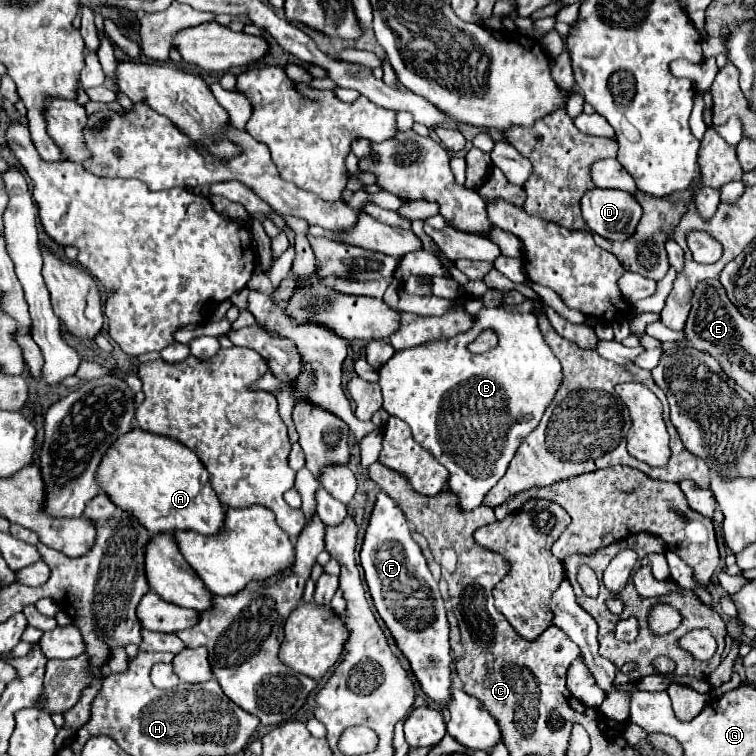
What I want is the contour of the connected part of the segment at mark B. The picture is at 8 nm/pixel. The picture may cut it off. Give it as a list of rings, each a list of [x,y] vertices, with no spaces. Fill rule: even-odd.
[[[484,307],[474,317],[474,326],[466,333],[396,351],[394,357],[378,369],[384,409],[406,421],[414,439],[450,471],[448,491],[458,497],[458,507],[464,511],[478,507],[484,495],[504,477],[516,449],[538,427],[542,413],[562,385],[562,365],[548,349],[538,329],[538,319],[532,313],[510,313],[502,307]],[[486,328],[496,332],[498,345],[486,353],[470,353],[468,343]]]

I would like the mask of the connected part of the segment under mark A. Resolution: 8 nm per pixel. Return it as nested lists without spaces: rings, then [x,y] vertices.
[[[132,429],[104,455],[98,469],[98,481],[102,491],[110,495],[120,509],[138,517],[152,535],[176,531],[212,535],[220,533],[224,527],[226,509],[210,485],[206,467],[176,439]]]

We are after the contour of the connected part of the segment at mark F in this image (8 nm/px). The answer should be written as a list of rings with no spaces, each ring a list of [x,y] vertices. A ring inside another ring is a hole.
[[[378,493],[378,501],[374,505],[364,535],[360,559],[374,605],[382,621],[390,629],[394,643],[410,661],[410,667],[422,691],[438,705],[448,705],[454,663],[448,643],[448,605],[440,595],[438,581],[432,577],[420,547],[410,535],[410,527],[404,513],[386,493]]]

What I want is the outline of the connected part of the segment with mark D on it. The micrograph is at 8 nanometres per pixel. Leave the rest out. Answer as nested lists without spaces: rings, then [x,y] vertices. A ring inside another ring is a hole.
[[[594,189],[582,197],[582,215],[598,235],[622,241],[634,233],[640,221],[640,203],[624,191]]]

